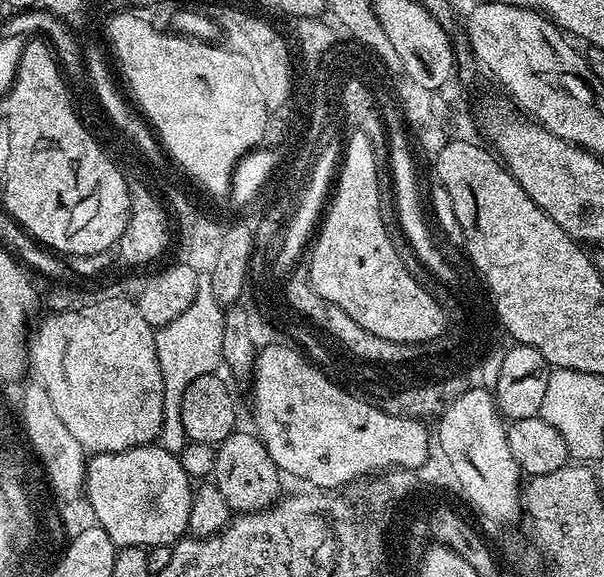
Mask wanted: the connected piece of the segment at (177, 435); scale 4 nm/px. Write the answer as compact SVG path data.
M208 276L200 278L194 300L182 316L170 320L170 324L156 330L156 355L162 368L164 385L164 419L158 445L166 452L179 455L190 441L186 428L182 428L180 405L186 388L203 374L219 371L222 366L222 332L224 331L224 311L221 302L211 291L211 280Z

